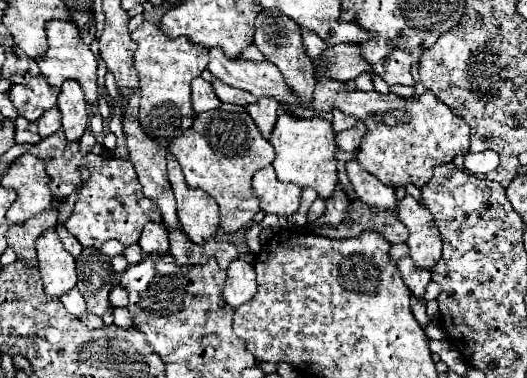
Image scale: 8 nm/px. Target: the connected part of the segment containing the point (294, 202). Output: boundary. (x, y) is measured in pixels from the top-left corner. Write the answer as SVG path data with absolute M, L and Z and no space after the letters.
M267 165L253 175L253 191L261 199L263 213L275 213L275 215L289 217L299 209L303 189L299 185L281 183L275 177L273 165Z

